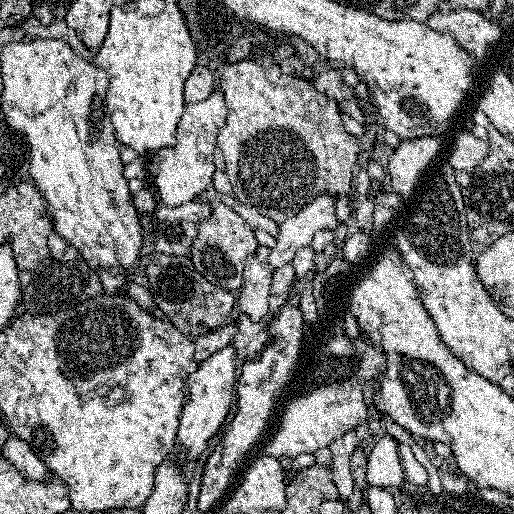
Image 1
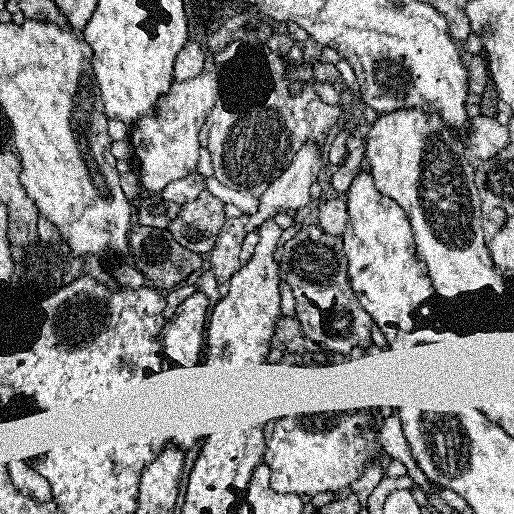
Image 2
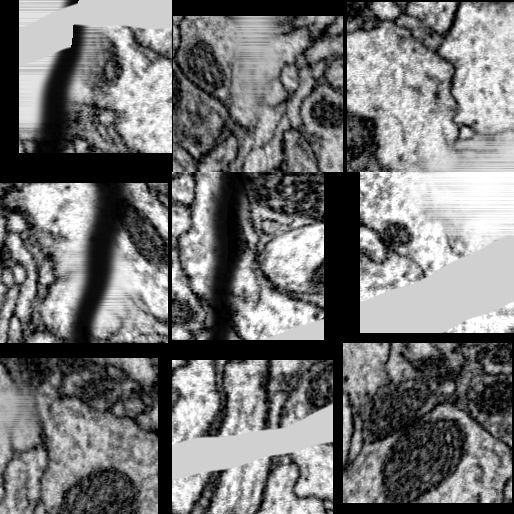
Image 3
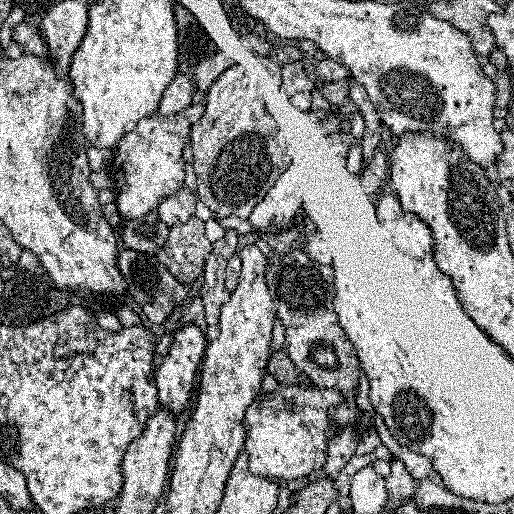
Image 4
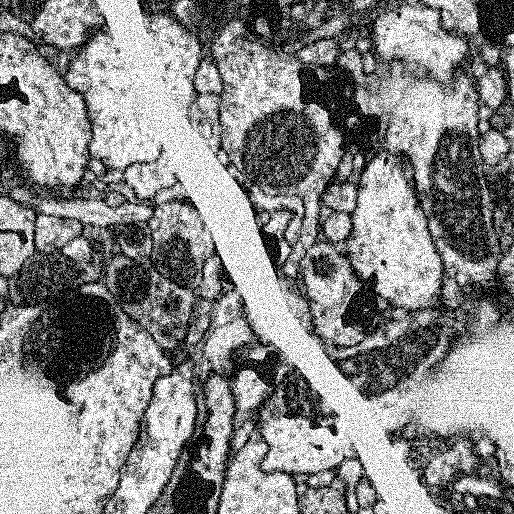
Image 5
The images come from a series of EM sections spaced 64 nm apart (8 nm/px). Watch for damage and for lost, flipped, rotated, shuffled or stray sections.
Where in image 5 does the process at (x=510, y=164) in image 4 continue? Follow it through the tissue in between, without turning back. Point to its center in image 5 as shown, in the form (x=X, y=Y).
(x=494, y=149)

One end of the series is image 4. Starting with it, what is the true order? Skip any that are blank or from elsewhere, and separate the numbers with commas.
4, 2, 1, 3, 5

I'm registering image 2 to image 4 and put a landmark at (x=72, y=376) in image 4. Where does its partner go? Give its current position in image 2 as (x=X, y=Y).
(x=83, y=348)

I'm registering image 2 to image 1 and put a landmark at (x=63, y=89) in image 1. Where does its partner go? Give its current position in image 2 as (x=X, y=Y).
(x=50, y=64)

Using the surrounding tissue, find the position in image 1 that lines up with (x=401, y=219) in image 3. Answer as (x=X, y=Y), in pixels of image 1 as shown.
(x=49, y=431)

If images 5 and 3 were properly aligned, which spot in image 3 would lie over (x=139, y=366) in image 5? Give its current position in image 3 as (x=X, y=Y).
(x=492, y=471)

